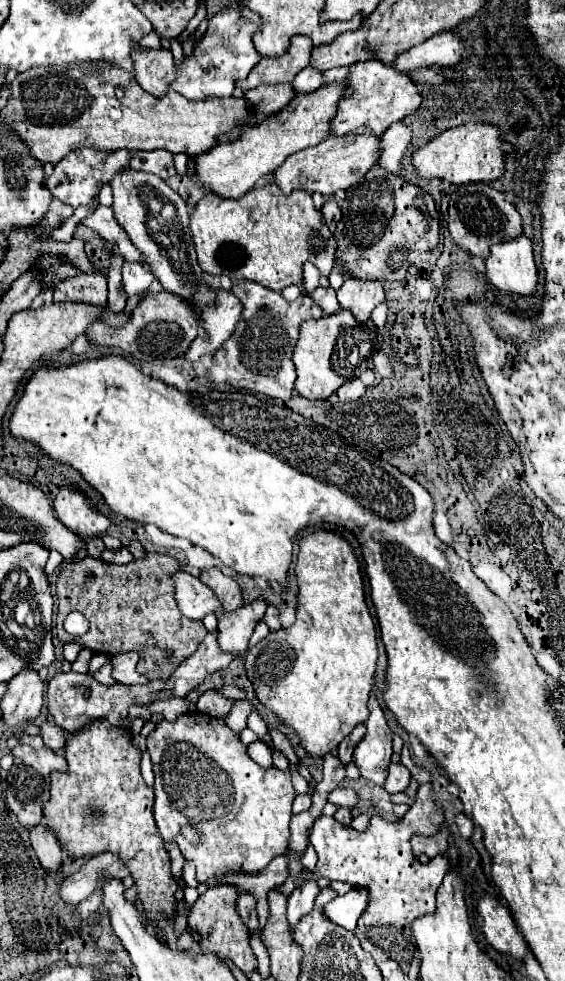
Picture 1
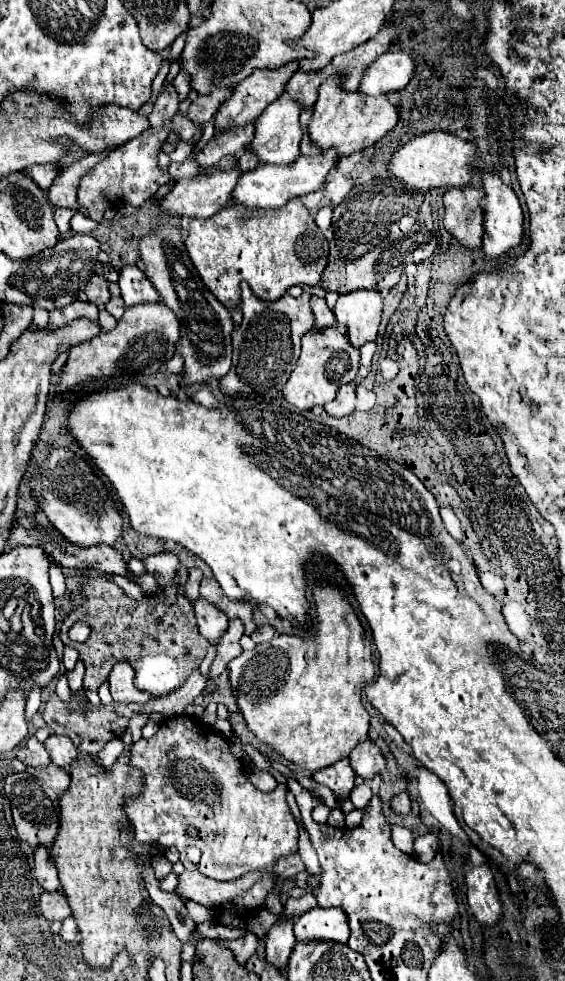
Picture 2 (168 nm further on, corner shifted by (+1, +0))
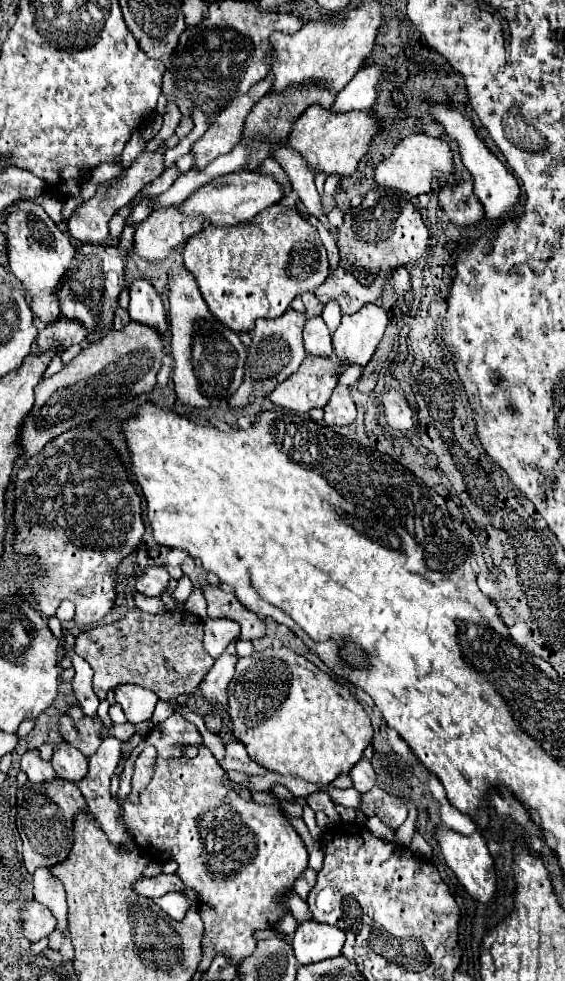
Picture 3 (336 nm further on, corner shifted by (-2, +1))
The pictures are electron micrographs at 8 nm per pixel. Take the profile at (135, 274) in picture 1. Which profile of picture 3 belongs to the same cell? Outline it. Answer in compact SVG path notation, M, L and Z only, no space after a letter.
M133 279L129 285L129 315L133 321L157 327L157 331L167 331L167 315L161 295L155 291L151 281Z

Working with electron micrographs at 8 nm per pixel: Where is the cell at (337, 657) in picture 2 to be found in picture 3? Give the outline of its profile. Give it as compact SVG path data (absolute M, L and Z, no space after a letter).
M269 647L259 655L255 651L239 659L237 671L227 687L227 697L235 739L239 739L247 747L247 753L267 771L297 775L311 783L331 783L337 775L349 773L373 737L371 719L355 695L343 687L337 677L321 671L315 663L289 647Z

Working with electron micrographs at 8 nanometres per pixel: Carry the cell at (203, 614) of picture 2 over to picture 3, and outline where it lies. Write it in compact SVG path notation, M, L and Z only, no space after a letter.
M211 617L205 619L203 645L213 659L217 659L237 635L239 635L239 623L231 619L211 619Z

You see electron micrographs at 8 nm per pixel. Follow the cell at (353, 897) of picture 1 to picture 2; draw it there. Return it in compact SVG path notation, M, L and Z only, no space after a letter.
M312 908L306 914L298 916L294 922L296 942L306 944L312 940L328 940L346 944L350 930L348 918L342 908Z

